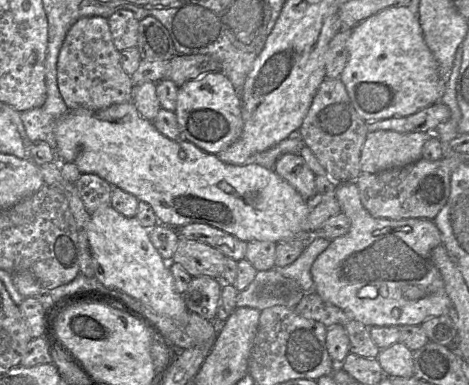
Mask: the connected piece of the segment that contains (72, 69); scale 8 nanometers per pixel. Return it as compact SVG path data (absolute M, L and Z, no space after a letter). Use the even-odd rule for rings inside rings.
M85 17L71 26L58 55L57 85L69 110L98 111L132 101L131 77L122 69L120 51L113 44L106 18Z

